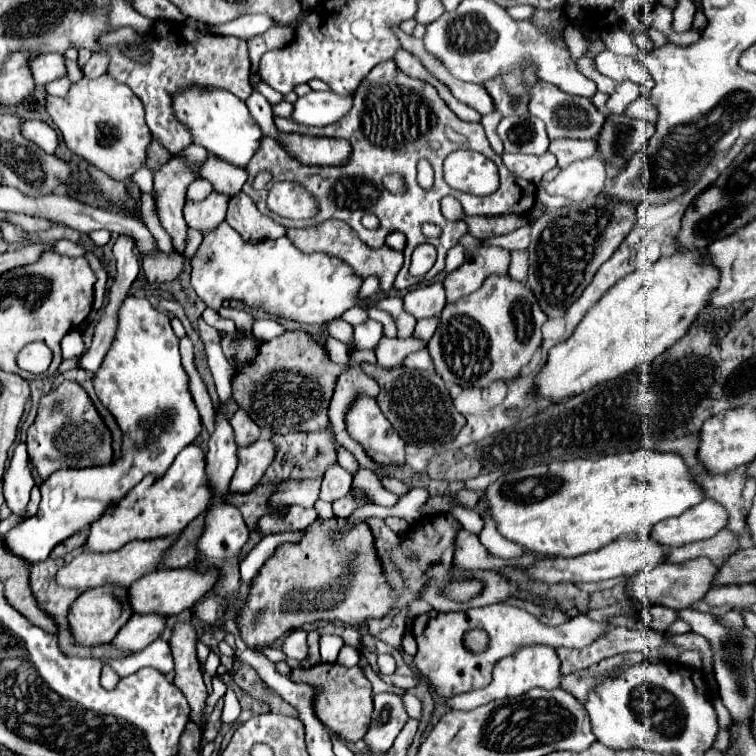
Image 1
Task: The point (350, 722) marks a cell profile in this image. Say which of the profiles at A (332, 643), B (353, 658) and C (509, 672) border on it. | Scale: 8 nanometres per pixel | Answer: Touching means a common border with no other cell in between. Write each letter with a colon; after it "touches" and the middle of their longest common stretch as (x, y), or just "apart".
A: touches (328, 662)
B: touches (346, 665)
C: apart

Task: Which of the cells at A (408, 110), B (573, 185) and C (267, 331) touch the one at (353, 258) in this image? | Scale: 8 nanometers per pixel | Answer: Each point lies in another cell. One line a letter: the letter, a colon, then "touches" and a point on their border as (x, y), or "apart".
A: touches (340, 222)
B: apart
C: apart

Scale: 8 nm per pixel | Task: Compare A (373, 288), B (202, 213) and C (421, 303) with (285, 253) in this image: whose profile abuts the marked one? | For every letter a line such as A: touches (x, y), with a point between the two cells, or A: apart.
A: touches (360, 289)
B: touches (214, 229)
C: touches (407, 310)

